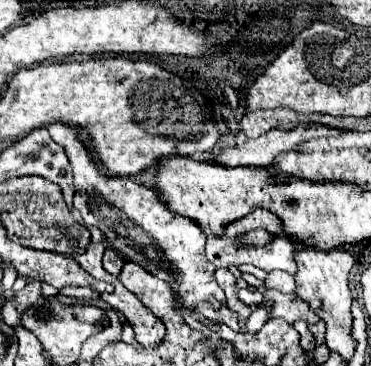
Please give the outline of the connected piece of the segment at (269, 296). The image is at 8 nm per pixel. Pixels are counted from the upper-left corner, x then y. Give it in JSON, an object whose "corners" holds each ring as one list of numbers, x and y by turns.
{"corners":[[268,289,265,292,261,307,265,307,271,317,282,317,289,323,303,320,313,325,320,320,306,301,301,301,295,293,284,294,276,289]]}

